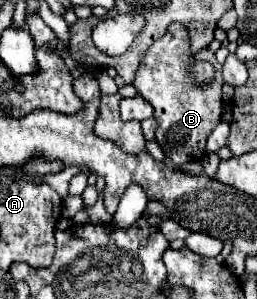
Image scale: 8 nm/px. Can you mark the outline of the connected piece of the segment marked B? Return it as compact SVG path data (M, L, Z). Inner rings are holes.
M173 23L169 31L155 41L155 45L143 57L137 77L133 81L139 95L145 97L155 109L157 127L157 143L163 147L167 161L173 165L181 165L187 161L199 161L205 155L205 141L221 121L221 65L215 59L215 53L201 49L199 53L191 53L187 29L183 25ZM193 61L209 61L215 67L215 77L211 83L197 85L193 79Z

